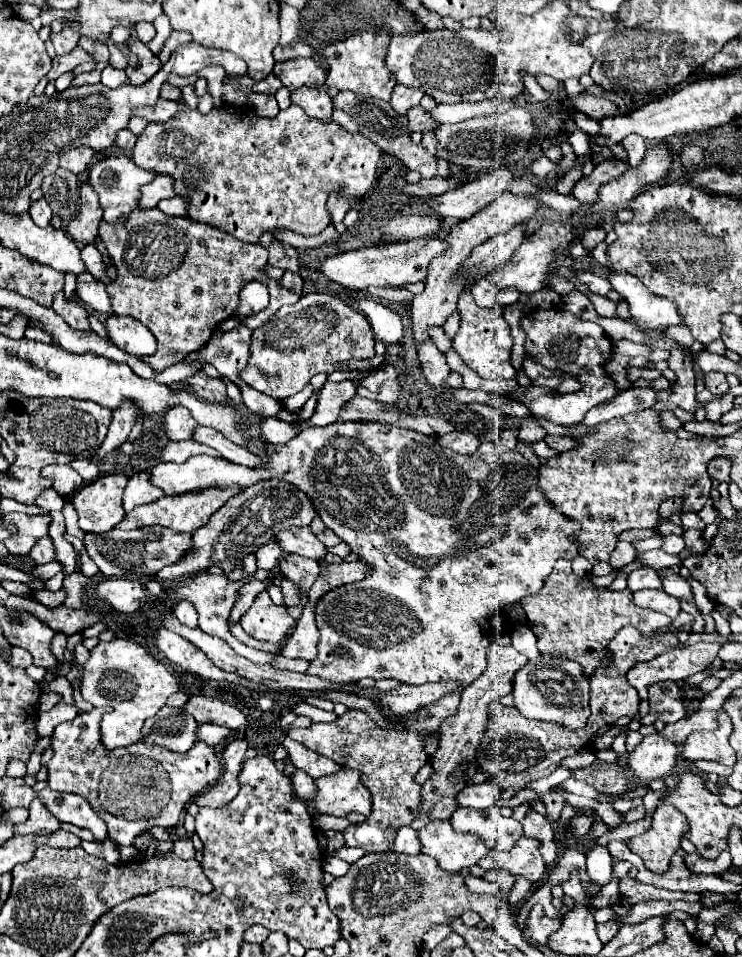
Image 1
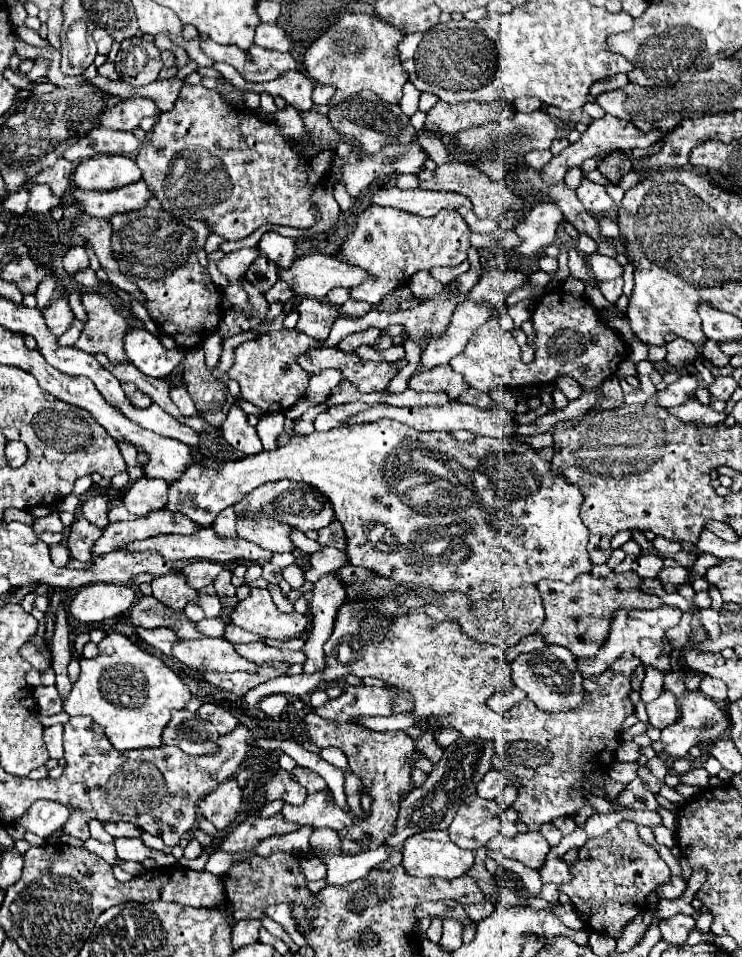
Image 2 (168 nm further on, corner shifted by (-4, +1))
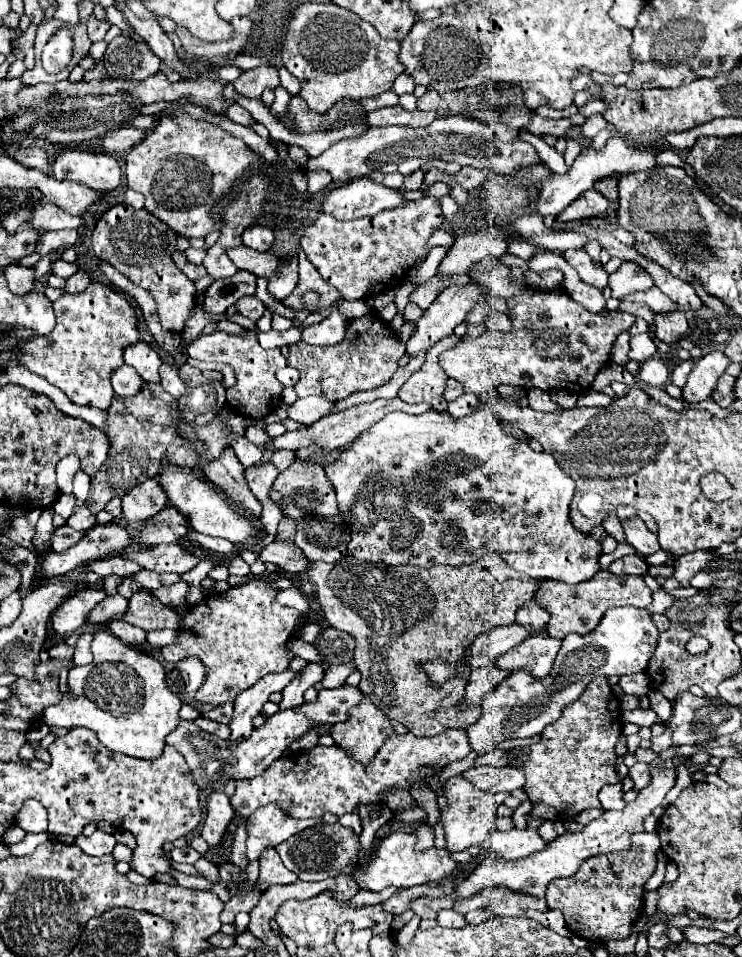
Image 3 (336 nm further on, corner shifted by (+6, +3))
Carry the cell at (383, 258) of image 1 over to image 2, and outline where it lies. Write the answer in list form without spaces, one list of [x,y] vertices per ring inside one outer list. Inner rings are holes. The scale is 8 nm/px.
[[[327,254],[297,256],[293,260],[293,266],[277,266],[277,276],[279,280],[293,286],[293,294],[297,294],[299,300],[323,300],[333,288],[351,288],[369,278],[365,270],[359,270],[357,266],[347,266],[345,262]]]

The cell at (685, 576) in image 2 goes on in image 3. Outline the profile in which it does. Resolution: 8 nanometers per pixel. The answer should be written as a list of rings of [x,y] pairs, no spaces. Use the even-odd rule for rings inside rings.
[[[707,550],[689,552],[685,556],[679,556],[679,558],[673,560],[673,574],[671,574],[671,578],[681,582],[683,586],[687,586],[689,580],[695,576],[695,572],[699,572],[701,568],[709,568],[711,560],[715,560],[715,556],[711,556]]]

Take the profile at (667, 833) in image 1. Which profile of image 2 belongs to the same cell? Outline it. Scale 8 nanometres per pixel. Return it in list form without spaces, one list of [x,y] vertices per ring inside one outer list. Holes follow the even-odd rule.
[[[627,820],[599,838],[589,838],[581,848],[579,862],[575,862],[569,872],[573,876],[571,882],[561,884],[559,890],[569,896],[587,930],[603,932],[615,940],[619,940],[623,928],[631,924],[635,916],[649,910],[645,902],[647,896],[671,876],[669,866],[657,850],[639,838],[637,824]]]

